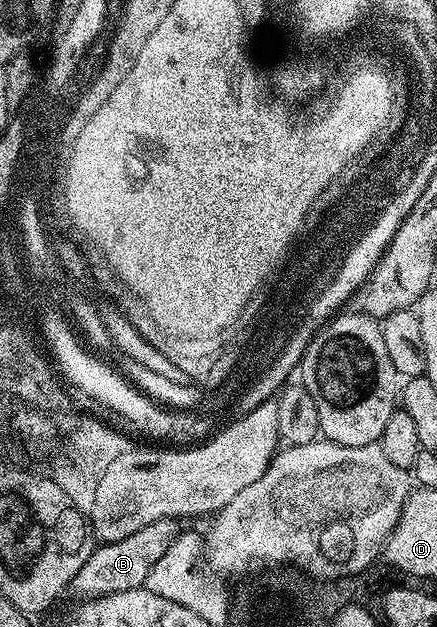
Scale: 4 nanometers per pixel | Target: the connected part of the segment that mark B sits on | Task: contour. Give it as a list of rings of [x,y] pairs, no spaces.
[[[167,518],[141,527],[128,538],[106,544],[99,543],[88,562],[80,566],[72,585],[72,592],[75,592],[78,598],[93,598],[120,594],[120,590],[136,590],[143,587],[152,566],[156,566],[156,562],[168,550],[168,546],[172,546],[174,537],[179,535],[178,524],[177,519]]]

